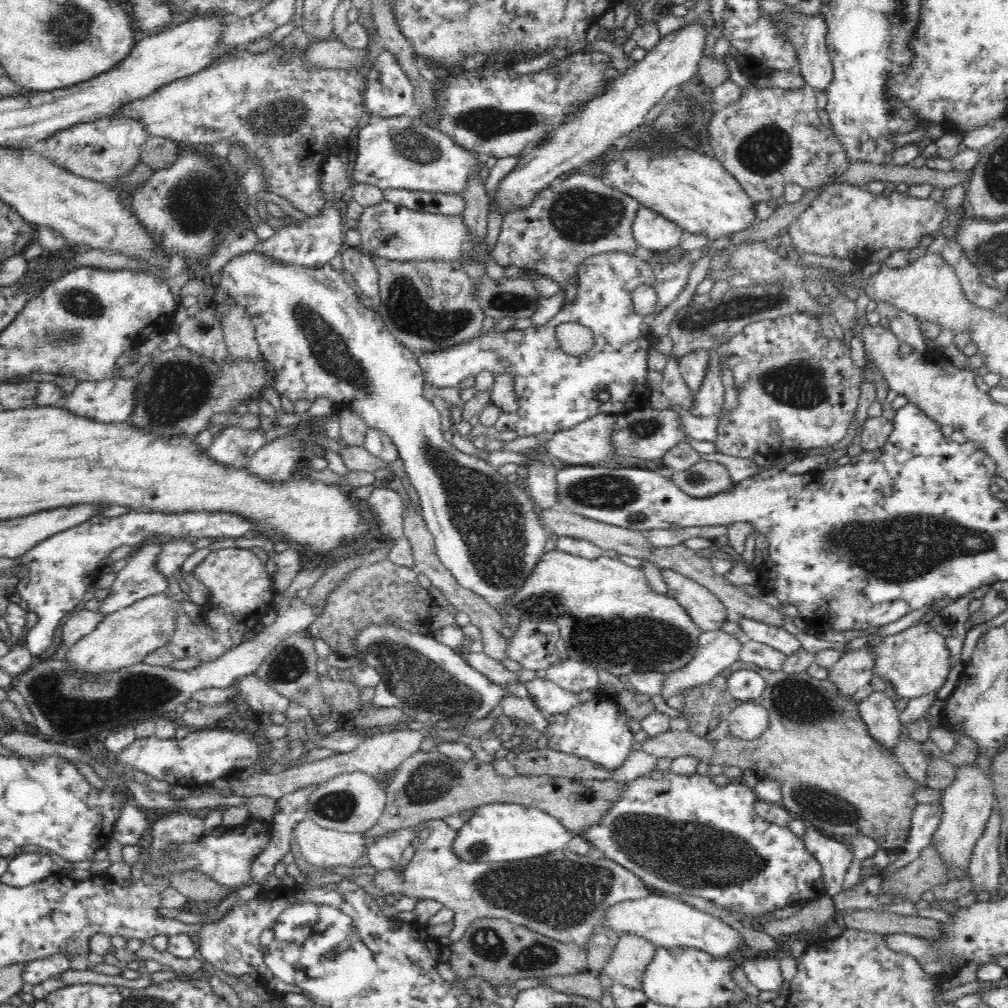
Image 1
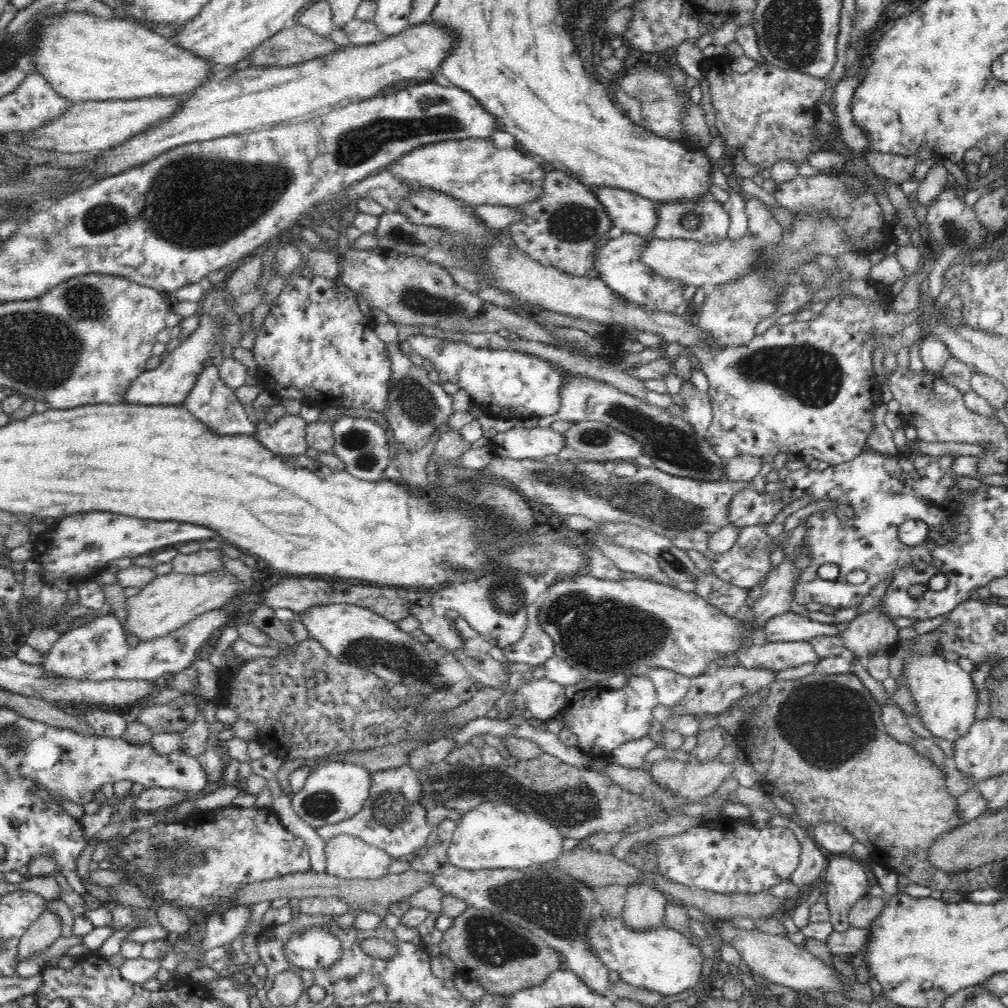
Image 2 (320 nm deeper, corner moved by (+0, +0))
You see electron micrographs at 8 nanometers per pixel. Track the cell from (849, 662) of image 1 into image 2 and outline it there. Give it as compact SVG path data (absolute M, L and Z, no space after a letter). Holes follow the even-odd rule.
M875 606L851 620L848 628L839 635L842 637L846 649L852 651L854 658L861 658L861 660L866 661L872 658L872 654L876 654L876 652L895 649L900 640L898 630L898 626L894 625L892 618L882 611L880 606Z

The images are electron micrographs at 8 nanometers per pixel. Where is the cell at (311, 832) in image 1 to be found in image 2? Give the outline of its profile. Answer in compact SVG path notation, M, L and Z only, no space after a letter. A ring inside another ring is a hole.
M338 834L324 844L326 872L346 880L380 878L388 874L392 856L357 836Z

